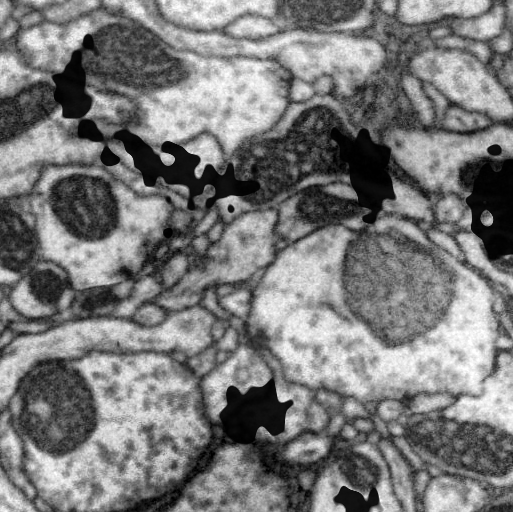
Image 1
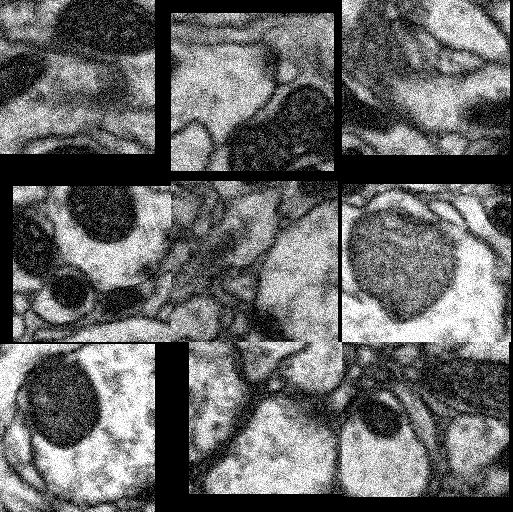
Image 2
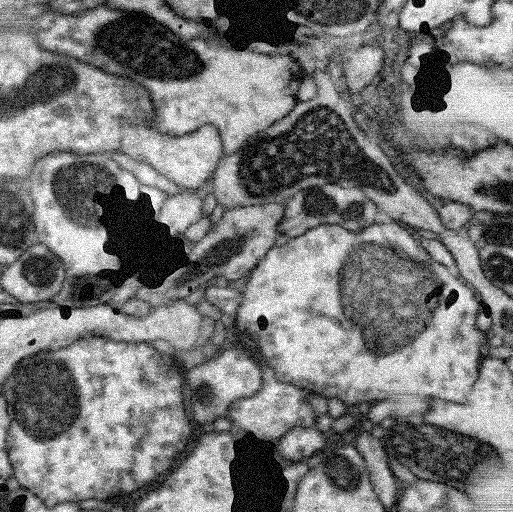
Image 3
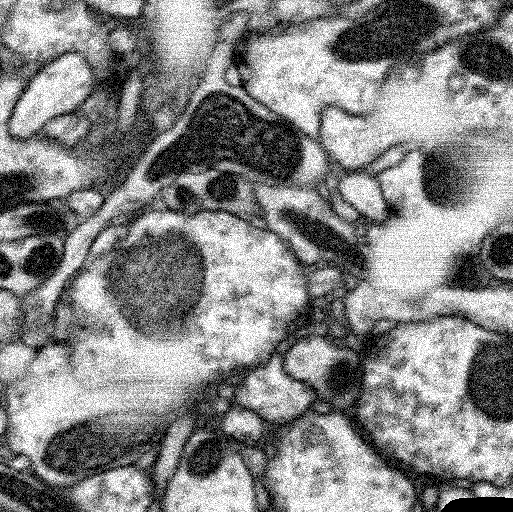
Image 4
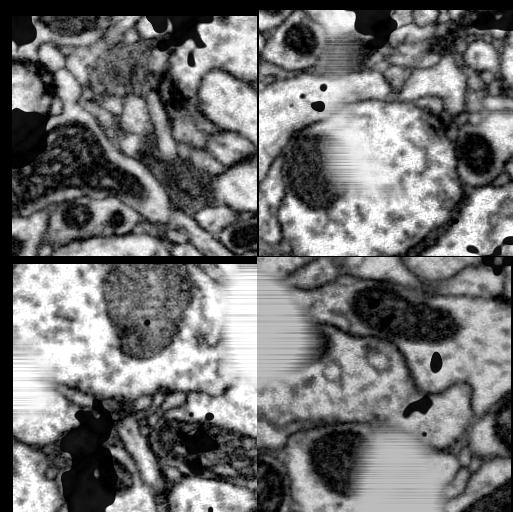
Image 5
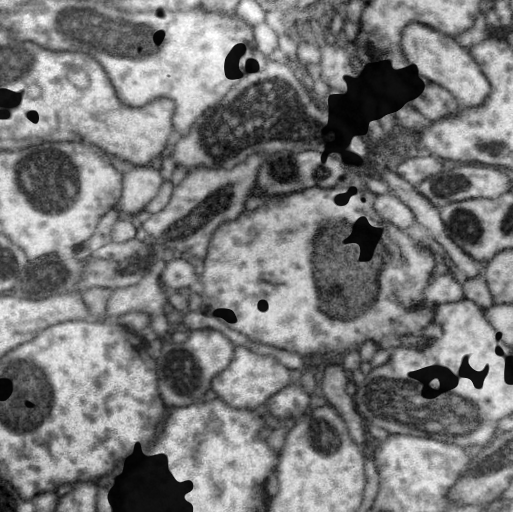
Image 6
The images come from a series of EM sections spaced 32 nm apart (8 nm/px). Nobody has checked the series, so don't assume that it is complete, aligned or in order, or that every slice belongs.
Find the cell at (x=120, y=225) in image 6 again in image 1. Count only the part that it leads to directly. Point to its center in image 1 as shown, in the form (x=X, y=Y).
(x=174, y=269)

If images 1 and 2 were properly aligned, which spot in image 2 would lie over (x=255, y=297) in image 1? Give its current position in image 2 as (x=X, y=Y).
(x=262, y=280)

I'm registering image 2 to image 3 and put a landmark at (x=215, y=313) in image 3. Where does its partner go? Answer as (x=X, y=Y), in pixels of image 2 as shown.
(x=232, y=303)

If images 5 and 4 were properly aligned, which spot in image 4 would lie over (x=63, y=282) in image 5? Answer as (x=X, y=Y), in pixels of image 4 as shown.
(x=241, y=260)

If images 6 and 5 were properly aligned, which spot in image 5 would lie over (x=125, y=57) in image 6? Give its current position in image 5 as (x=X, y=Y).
(x=424, y=340)

